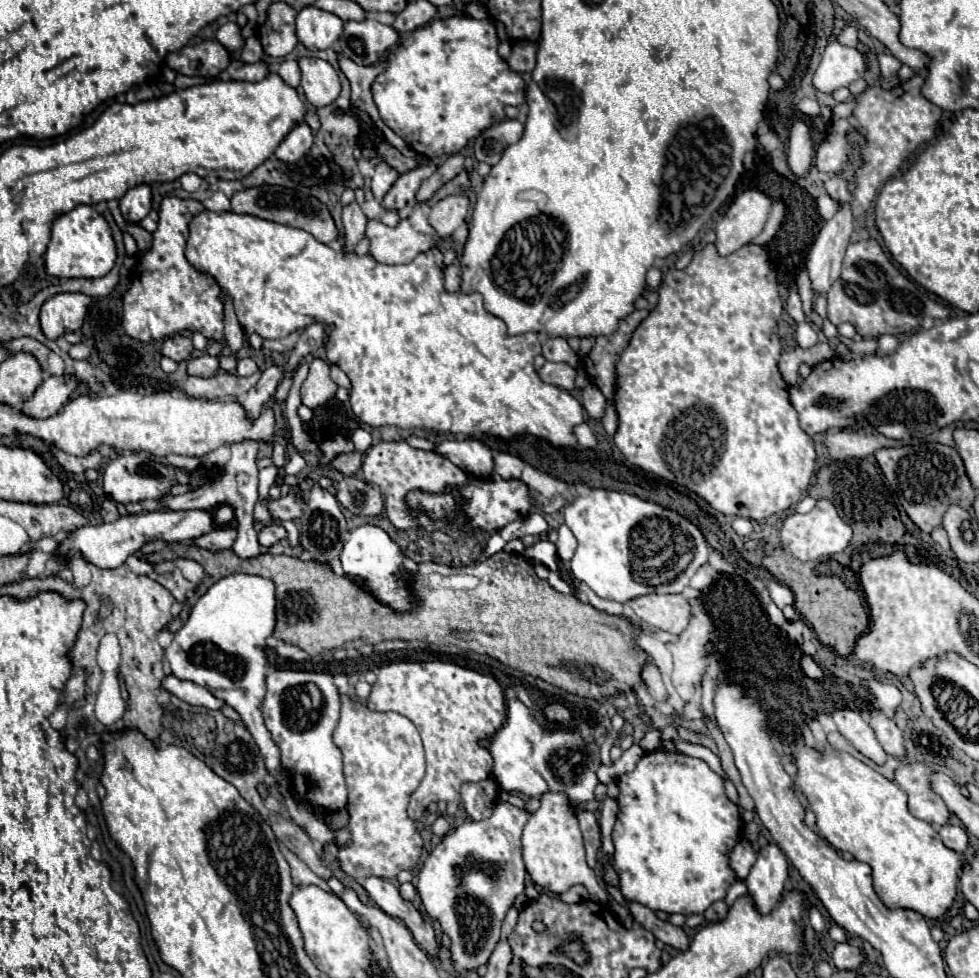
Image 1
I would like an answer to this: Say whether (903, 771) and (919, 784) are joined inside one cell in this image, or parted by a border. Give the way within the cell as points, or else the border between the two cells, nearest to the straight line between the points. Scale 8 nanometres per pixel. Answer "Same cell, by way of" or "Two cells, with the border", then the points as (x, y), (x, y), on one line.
Same cell, by way of (912, 787)

